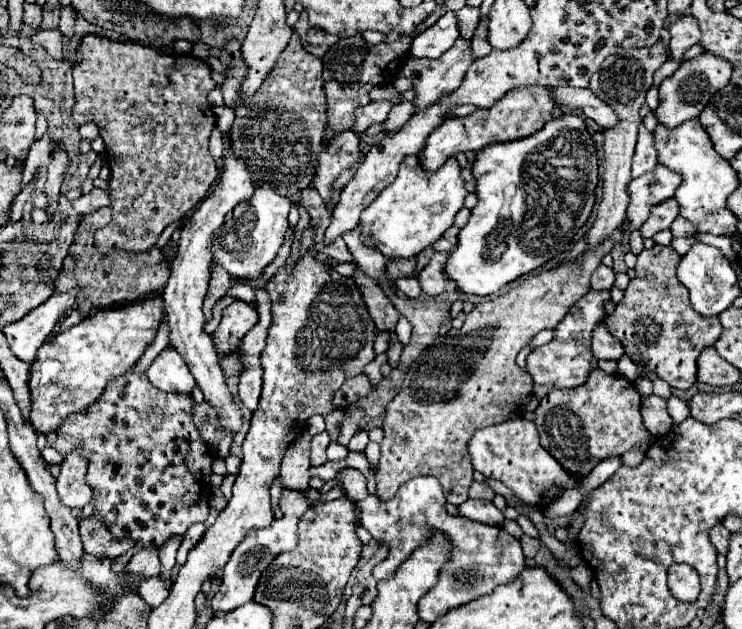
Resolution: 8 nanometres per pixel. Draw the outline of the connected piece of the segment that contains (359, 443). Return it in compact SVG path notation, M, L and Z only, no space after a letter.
M361 430L350 440L347 449L351 452L364 452L369 441L368 433Z

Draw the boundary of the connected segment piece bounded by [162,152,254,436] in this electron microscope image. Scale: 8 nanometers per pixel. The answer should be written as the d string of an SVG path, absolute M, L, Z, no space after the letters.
M232 152L224 154L224 170L222 170L220 182L216 184L214 192L200 204L200 208L190 216L190 220L182 228L182 236L178 242L178 256L172 262L172 274L170 274L168 286L162 292L162 298L166 304L166 318L168 318L168 326L170 326L170 344L176 348L176 352L188 364L200 390L204 392L204 400L216 410L220 426L224 430L228 430L232 436L238 434L242 428L242 412L226 386L212 338L202 330L202 326L204 326L202 302L208 292L210 266L212 266L210 248L212 248L214 232L224 224L224 216L228 212L232 212L232 208L236 204L252 198L252 192L254 192L254 186L252 186L246 164L240 162Z

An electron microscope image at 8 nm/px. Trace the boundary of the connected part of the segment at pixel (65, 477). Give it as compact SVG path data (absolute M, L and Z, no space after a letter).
M70 452L64 462L60 464L62 472L58 476L56 488L60 494L62 504L70 508L80 508L82 502L92 502L92 490L88 490L84 484L84 472L88 468L88 460L84 456L76 456L76 452Z

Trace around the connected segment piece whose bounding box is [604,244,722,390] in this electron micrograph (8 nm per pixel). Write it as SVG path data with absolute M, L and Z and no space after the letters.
M652 246L638 254L636 276L624 290L624 298L616 304L612 316L604 318L610 332L622 342L626 354L636 362L646 364L672 388L686 390L696 382L696 360L706 346L712 346L722 326L718 318L704 318L692 310L688 288L676 276L680 256L672 246Z

